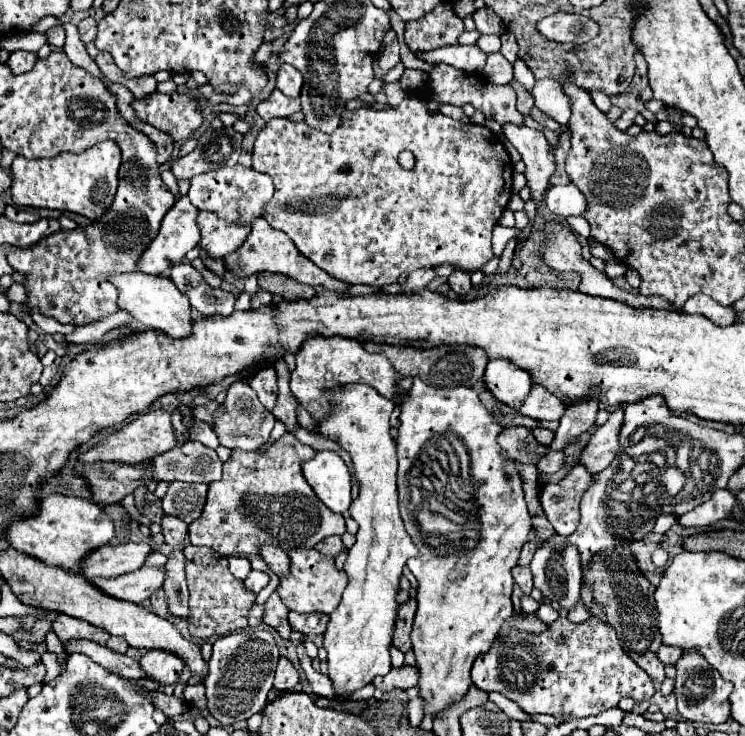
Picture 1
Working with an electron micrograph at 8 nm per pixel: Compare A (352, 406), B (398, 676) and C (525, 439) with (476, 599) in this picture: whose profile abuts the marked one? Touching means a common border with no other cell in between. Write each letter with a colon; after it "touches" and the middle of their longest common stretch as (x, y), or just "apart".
A: touches (399, 507)
B: touches (419, 674)
C: touches (502, 446)

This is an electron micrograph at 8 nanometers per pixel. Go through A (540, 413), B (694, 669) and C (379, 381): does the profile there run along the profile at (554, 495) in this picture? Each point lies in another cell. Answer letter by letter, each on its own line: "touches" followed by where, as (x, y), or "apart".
A: apart
B: apart
C: apart

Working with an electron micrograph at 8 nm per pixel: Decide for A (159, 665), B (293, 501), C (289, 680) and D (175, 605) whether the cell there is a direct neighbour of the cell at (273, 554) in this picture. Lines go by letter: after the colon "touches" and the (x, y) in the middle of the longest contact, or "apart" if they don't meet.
A: apart
B: touches (272, 545)
C: apart
D: apart

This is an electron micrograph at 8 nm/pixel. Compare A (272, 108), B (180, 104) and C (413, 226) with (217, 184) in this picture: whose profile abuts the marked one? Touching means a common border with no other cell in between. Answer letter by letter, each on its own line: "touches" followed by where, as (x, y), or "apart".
A: apart
B: apart
C: touches (272, 185)

